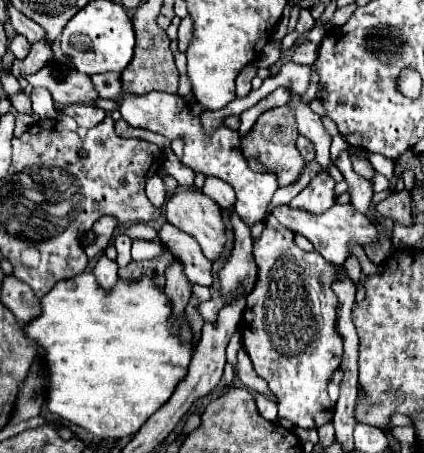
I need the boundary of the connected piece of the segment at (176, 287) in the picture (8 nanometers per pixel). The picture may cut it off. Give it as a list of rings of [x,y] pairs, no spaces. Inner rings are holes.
[[[174,259],[174,263],[170,267],[166,267],[164,277],[166,277],[164,293],[174,303],[174,315],[182,317],[184,315],[184,307],[188,305],[190,295],[192,295],[192,285],[188,283],[188,277],[182,271],[182,263],[178,259]]]

